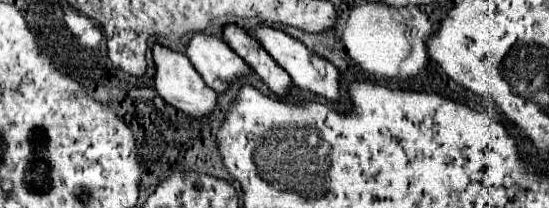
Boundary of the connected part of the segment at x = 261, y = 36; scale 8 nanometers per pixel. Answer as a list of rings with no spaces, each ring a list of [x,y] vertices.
[[[259,24],[253,34],[255,34],[257,42],[267,50],[267,54],[291,76],[293,84],[297,84],[299,88],[309,90],[313,94],[321,94],[327,100],[337,100],[339,98],[339,72],[329,60],[325,60],[323,56],[311,52],[303,42],[299,42],[299,40],[291,38],[289,34],[285,34],[281,30],[275,30],[271,26]]]

